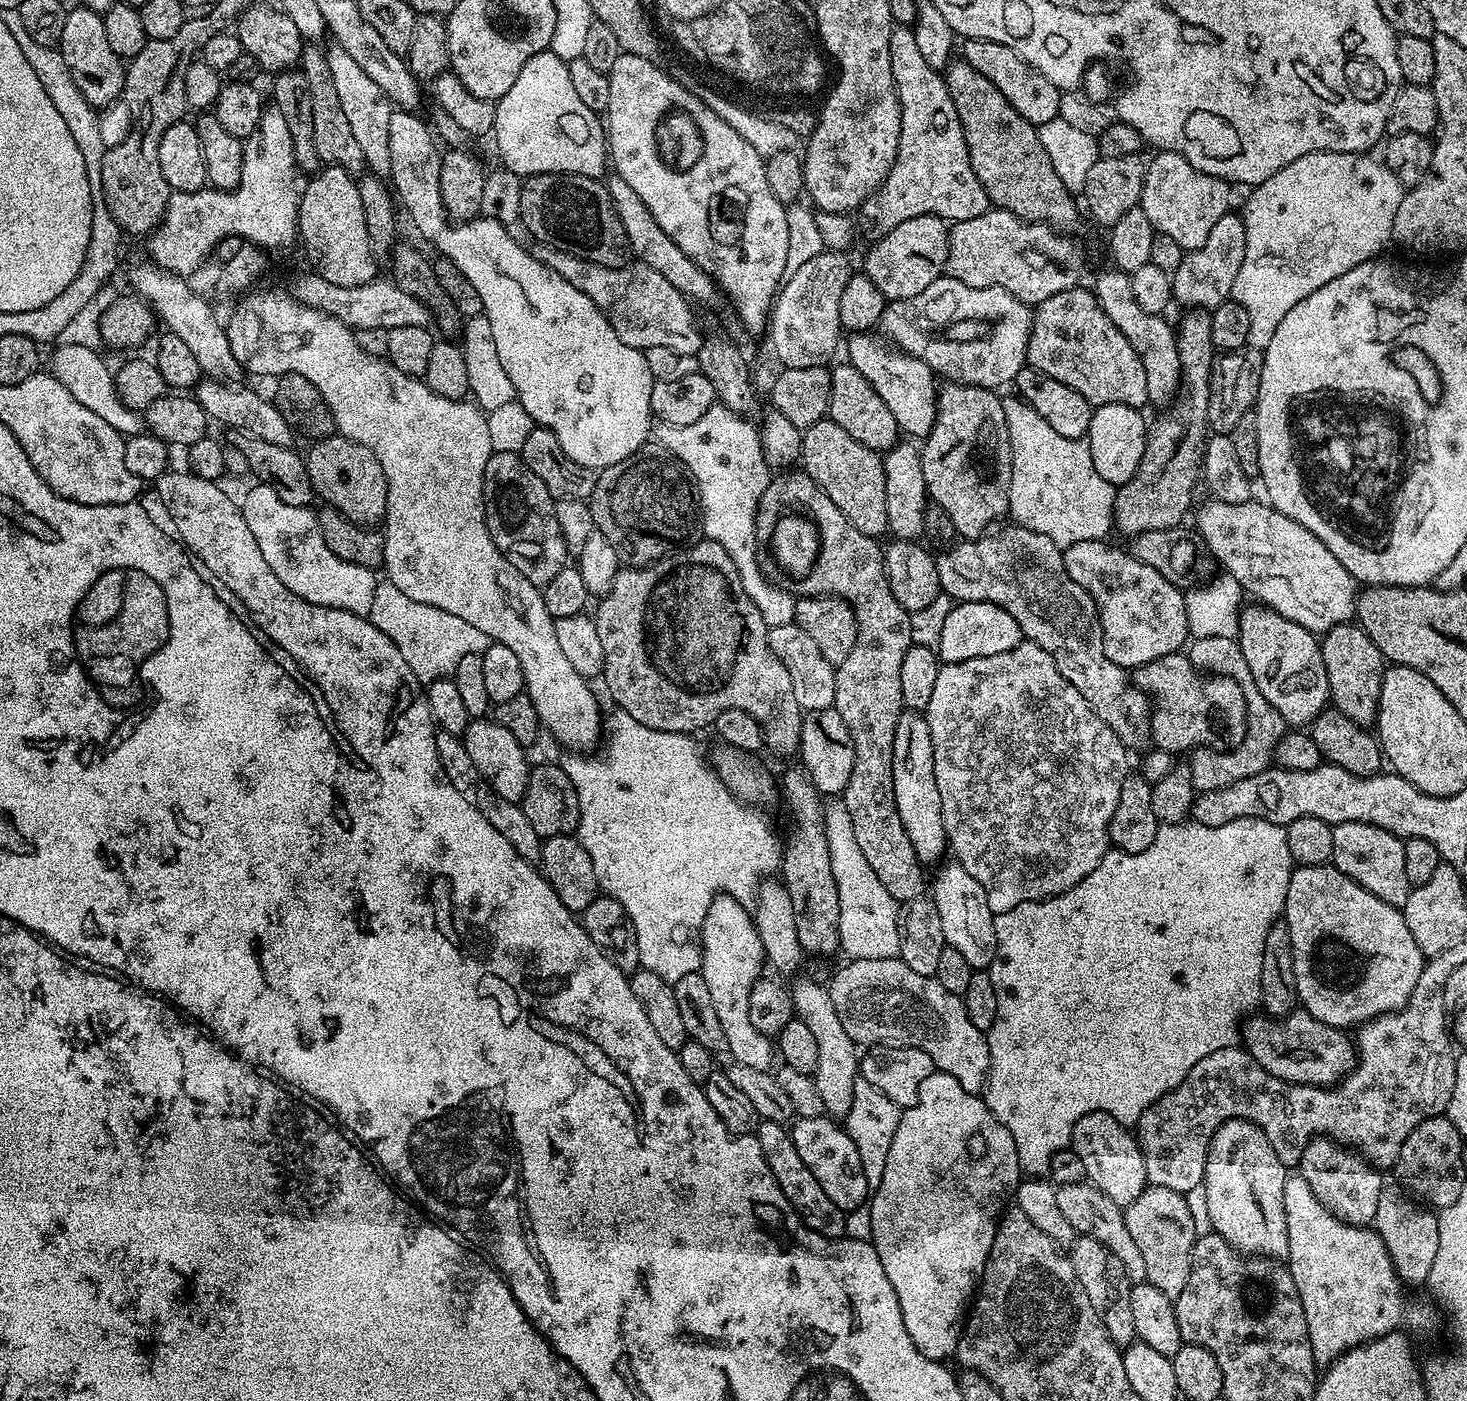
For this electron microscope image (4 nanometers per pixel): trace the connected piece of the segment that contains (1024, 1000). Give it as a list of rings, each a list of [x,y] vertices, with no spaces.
[[[1255,816],[1213,828],[1195,822],[1164,822],[1157,827],[1154,842],[1146,850],[1138,854],[1109,850],[1099,866],[1068,892],[1034,904],[1023,904],[995,917],[997,958],[990,971],[994,991],[998,993],[998,1014],[994,1018],[994,1026],[986,1033],[992,1066],[982,1099],[994,1118],[1010,1130],[1018,1150],[1020,1171],[1025,1177],[1044,1178],[1049,1175],[1052,1157],[1071,1145],[1072,1128],[1086,1114],[1108,1112],[1119,1124],[1135,1126],[1140,1123],[1140,1115],[1175,1090],[1186,1074],[1206,1058],[1206,1054],[1231,1048],[1241,1039],[1242,1021],[1253,1011],[1251,1008],[1255,1009],[1260,1003],[1262,952],[1272,923],[1281,919],[1293,871],[1288,829],[1273,820]]]

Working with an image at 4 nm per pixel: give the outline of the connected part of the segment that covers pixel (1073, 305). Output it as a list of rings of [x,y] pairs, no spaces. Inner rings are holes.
[[[1083,286],[1054,294],[1035,305],[1026,360],[1037,372],[1066,382],[1070,390],[1078,390],[1094,406],[1125,404],[1143,409],[1148,404],[1142,358],[1126,342],[1122,330],[1110,322],[1106,310],[1096,300],[1095,291],[1087,292]]]

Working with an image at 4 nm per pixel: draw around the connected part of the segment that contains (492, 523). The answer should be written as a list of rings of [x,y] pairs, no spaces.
[[[493,452],[484,474],[490,478],[486,484],[488,529],[498,550],[532,584],[548,584],[570,560],[562,530],[558,530],[556,501],[517,453]]]

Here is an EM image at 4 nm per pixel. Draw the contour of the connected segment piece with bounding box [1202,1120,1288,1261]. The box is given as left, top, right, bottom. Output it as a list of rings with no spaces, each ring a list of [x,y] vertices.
[[[1228,1120],[1214,1134],[1212,1144],[1208,1147],[1208,1160],[1204,1164],[1204,1178],[1202,1181],[1202,1208],[1205,1213],[1212,1209],[1212,1190],[1214,1194],[1220,1192],[1220,1184],[1246,1184],[1252,1186],[1254,1202],[1256,1208],[1262,1216],[1264,1222],[1264,1238],[1256,1238],[1254,1234],[1238,1236],[1238,1246],[1236,1251],[1249,1257],[1261,1258],[1265,1256],[1268,1260],[1283,1261],[1288,1254],[1288,1235],[1286,1234],[1286,1210],[1284,1209],[1284,1182],[1286,1179],[1286,1169],[1283,1162],[1274,1154],[1274,1146],[1266,1138],[1266,1134],[1256,1124],[1251,1124],[1248,1120]]]

